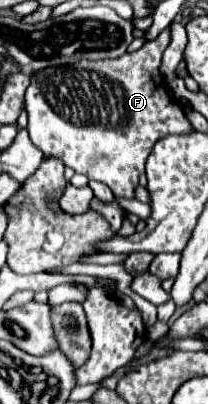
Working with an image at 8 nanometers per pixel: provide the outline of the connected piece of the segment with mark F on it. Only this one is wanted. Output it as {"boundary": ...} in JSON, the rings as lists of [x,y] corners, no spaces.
{"boundary":[[[167,26],[159,36],[157,40],[153,42],[145,42],[141,50],[133,52],[133,54],[123,54],[115,60],[79,60],[77,64],[67,64],[67,66],[51,66],[51,68],[45,68],[45,70],[37,70],[31,74],[31,84],[29,88],[25,90],[25,110],[27,110],[27,118],[29,118],[29,124],[27,124],[27,132],[29,132],[29,138],[31,142],[49,158],[59,158],[65,166],[73,168],[75,172],[79,174],[85,174],[89,180],[99,180],[103,184],[107,184],[111,188],[111,192],[115,196],[123,196],[123,198],[133,198],[133,192],[139,184],[139,176],[145,172],[145,162],[147,162],[147,156],[151,152],[151,148],[155,146],[157,140],[169,136],[169,134],[185,134],[191,130],[191,124],[187,122],[187,116],[180,104],[177,101],[173,101],[169,92],[167,92],[167,86],[163,84],[163,78],[161,78],[161,72],[159,72],[159,66],[161,66],[161,56],[163,56],[163,50],[167,48],[167,44],[171,42],[171,28]]]}

